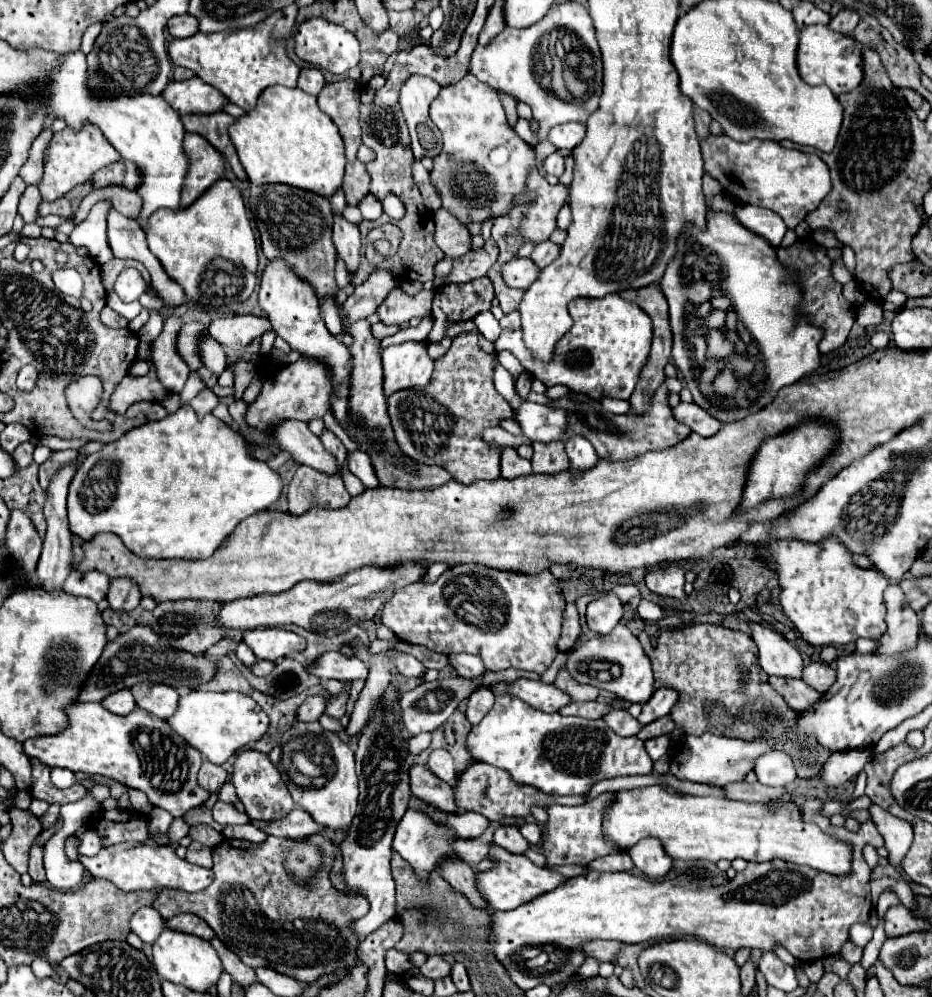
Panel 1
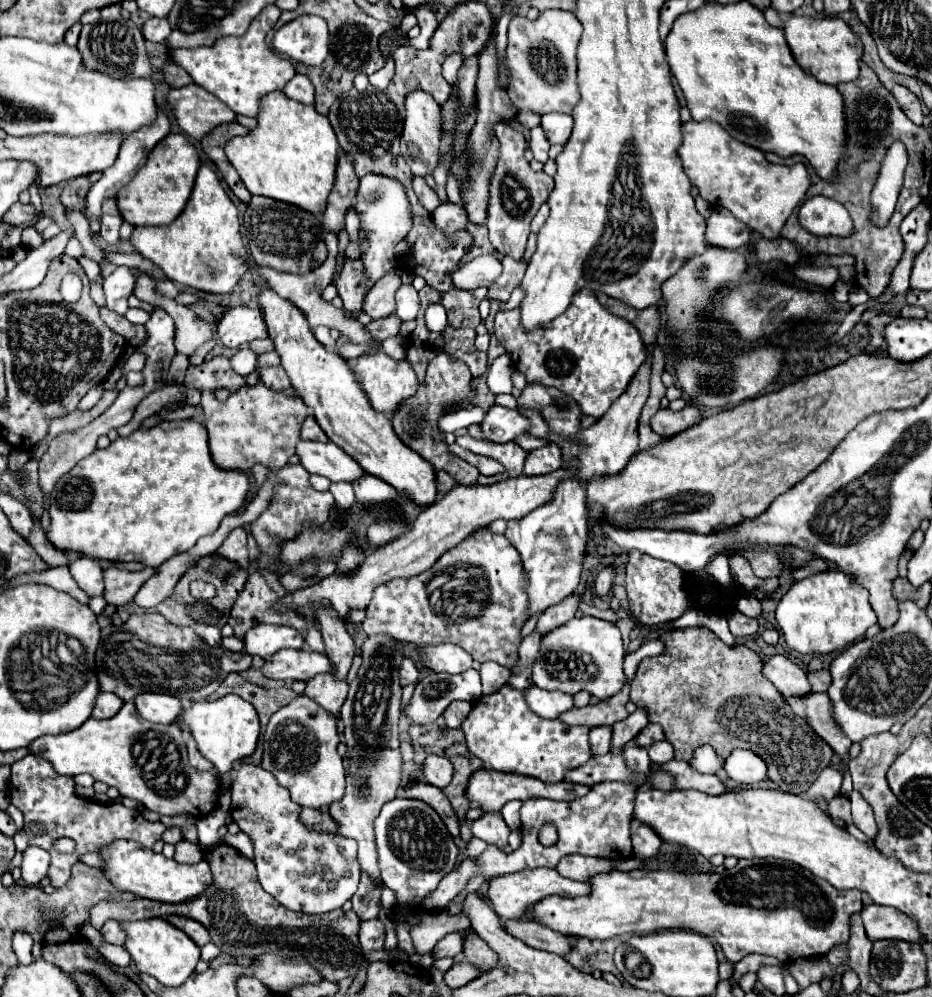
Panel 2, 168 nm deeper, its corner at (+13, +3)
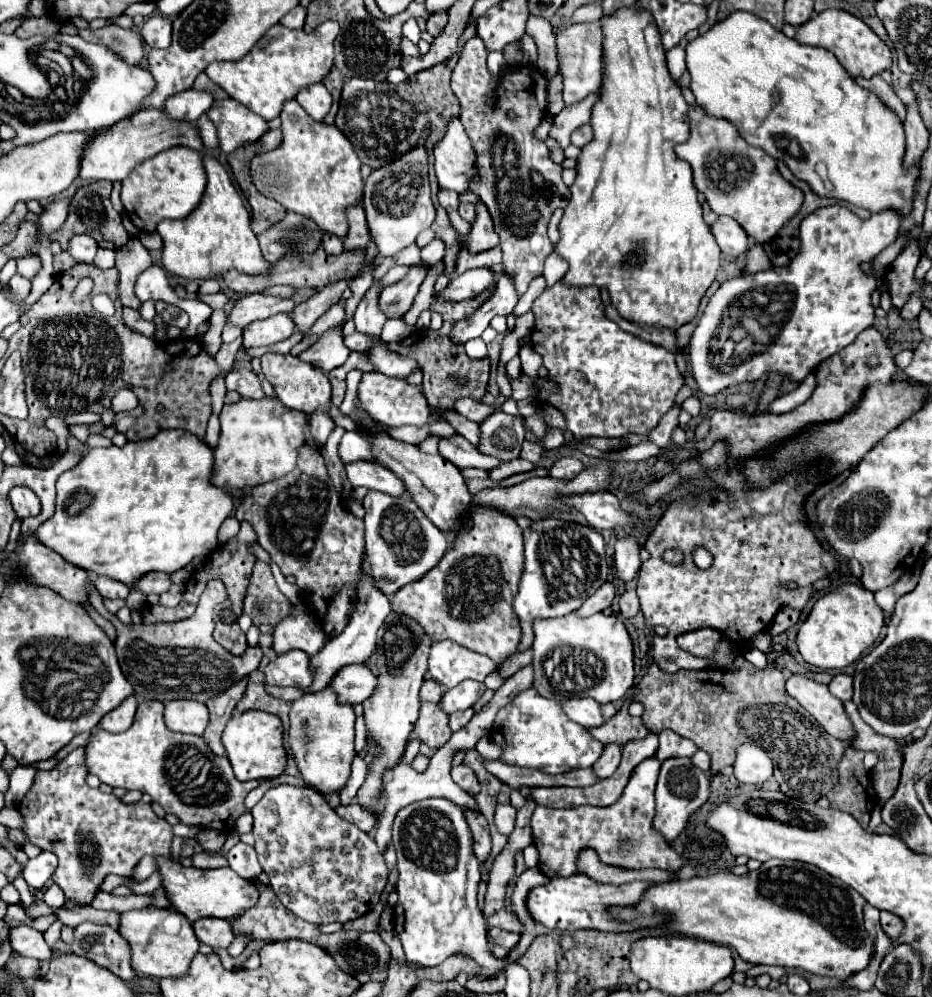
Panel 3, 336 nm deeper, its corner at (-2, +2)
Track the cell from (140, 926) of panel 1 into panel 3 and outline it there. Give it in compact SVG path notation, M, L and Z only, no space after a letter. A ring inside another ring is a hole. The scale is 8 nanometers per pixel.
M81 923L75 929L75 941L71 943L75 955L95 961L99 967L109 969L125 981L137 981L137 975L131 967L131 947L127 939L105 925Z

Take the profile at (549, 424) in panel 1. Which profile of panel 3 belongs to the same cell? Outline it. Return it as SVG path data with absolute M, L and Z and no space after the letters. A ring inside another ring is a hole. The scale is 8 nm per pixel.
M497 411L491 413L481 423L479 451L499 457L501 461L511 461L519 457L523 441L525 441L525 425L519 415L513 417L503 411Z

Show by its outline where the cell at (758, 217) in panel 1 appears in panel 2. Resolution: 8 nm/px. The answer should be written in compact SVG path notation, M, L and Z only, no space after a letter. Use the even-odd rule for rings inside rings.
M714 208L712 216L706 220L706 244L708 246L738 250L746 246L750 238L752 238L752 232L724 208Z

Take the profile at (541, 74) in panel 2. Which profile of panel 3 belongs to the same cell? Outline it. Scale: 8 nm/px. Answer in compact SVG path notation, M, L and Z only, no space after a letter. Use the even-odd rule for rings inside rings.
M595 23L561 25L557 31L557 61L563 77L563 101L575 105L601 87L601 27Z

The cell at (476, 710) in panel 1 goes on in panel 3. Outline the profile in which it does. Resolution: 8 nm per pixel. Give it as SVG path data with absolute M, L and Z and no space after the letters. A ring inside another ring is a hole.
M469 707L469 709L465 709L465 711L459 711L459 713L451 713L451 715L449 715L449 727L451 727L451 731L463 729L463 727L471 721L473 713L475 713L473 707Z

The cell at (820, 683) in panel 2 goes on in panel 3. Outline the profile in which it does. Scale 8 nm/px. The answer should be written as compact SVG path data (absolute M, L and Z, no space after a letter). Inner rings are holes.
M839 673L833 677L833 681L829 683L829 691L839 697L841 701L847 701L851 699L853 695L853 677L847 675L847 673Z

